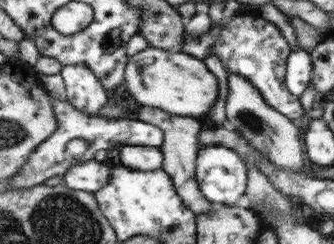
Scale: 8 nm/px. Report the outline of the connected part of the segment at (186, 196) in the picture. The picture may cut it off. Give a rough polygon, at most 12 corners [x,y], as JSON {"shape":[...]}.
{"shape":[[152,106],[138,119],[164,130],[163,170],[196,215],[211,203],[197,190],[199,122]]}

